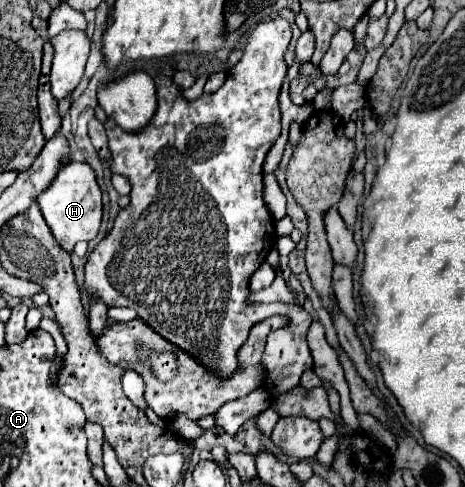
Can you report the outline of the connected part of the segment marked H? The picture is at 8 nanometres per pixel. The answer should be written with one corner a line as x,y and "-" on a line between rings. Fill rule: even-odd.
86,162
66,164
62,170
58,170
46,192
38,196
38,206
54,238
64,250
72,252
76,242
92,240
98,234
102,222
102,192
96,182
94,170

